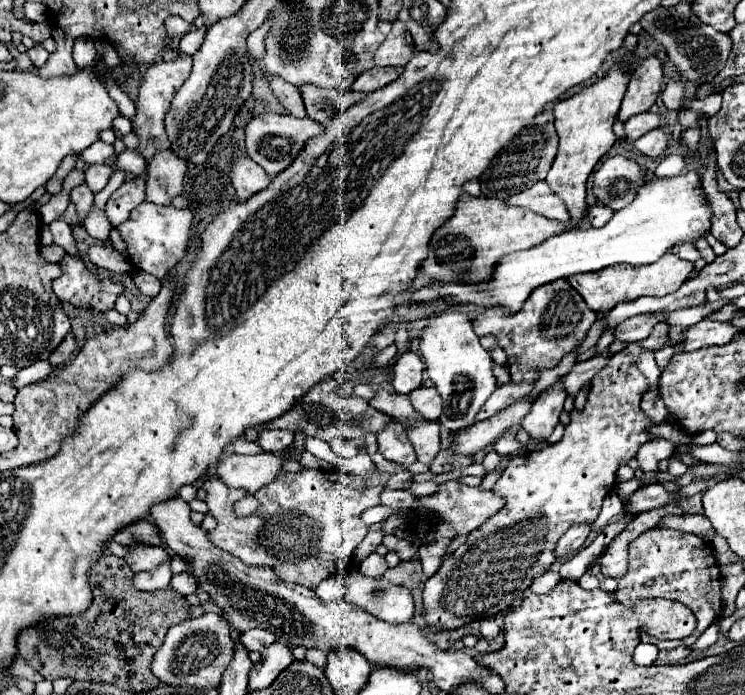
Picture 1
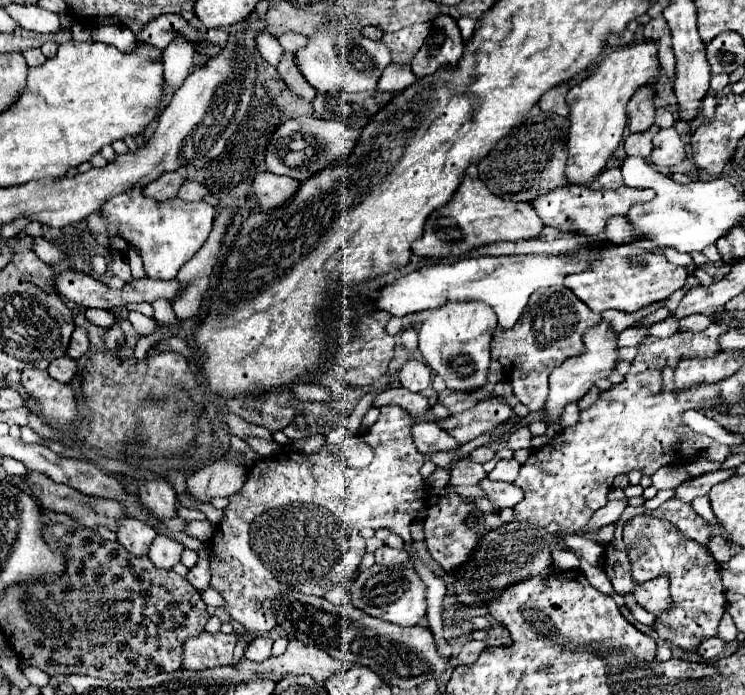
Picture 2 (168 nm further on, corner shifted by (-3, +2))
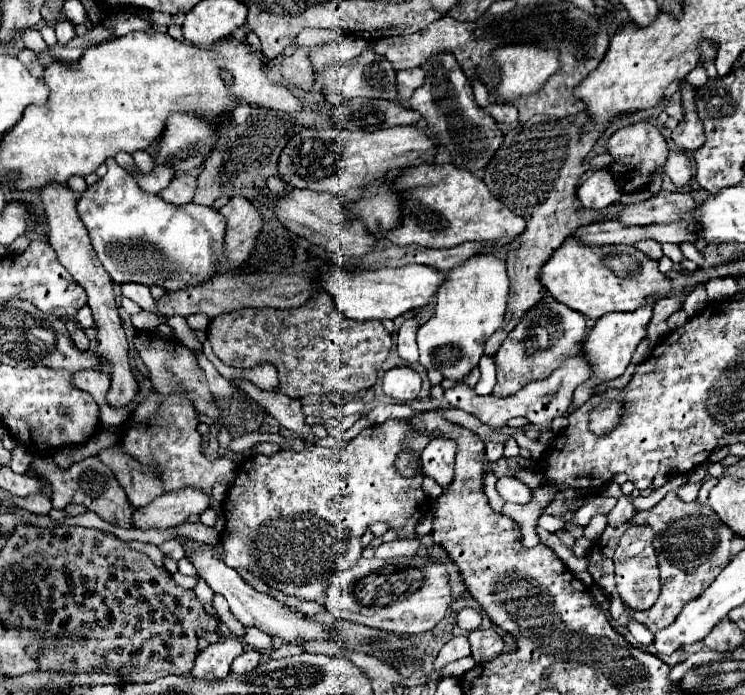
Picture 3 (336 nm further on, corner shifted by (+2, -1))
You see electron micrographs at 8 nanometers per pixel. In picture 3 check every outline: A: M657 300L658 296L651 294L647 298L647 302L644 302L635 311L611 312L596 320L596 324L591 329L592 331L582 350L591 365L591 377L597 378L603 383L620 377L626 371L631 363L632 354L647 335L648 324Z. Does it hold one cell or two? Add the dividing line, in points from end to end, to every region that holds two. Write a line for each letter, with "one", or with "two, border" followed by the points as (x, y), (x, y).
A: one

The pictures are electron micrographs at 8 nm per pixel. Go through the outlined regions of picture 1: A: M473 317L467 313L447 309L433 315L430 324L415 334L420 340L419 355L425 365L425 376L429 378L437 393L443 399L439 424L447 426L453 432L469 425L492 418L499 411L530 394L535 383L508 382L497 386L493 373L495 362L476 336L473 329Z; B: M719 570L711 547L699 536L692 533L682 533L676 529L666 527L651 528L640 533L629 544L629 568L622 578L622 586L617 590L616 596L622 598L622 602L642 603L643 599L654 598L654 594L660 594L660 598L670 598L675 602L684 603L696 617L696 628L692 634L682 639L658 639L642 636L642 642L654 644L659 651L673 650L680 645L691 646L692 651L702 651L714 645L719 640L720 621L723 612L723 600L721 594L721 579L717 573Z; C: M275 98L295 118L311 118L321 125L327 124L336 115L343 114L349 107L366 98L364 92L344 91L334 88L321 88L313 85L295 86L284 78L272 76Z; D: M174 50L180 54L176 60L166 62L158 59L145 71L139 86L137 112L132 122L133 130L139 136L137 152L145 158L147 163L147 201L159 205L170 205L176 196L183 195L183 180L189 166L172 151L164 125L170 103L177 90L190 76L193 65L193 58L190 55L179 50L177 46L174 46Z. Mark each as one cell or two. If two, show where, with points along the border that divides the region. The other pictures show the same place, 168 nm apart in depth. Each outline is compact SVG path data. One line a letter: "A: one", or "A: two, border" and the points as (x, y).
A: two, border (497, 386), (479, 408), (474, 419), (469, 423)
B: two, border (718, 621), (714, 621), (690, 645)
C: two, border (299, 87), (299, 94), (307, 116)
D: two, border (170, 149), (158, 149), (146, 162)

